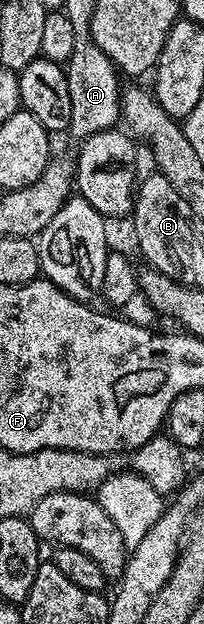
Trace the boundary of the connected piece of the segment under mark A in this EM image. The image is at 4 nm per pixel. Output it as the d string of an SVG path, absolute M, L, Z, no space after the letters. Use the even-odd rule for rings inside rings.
M88 27L77 28L71 58L65 61L63 67L67 78L67 90L71 93L71 122L67 129L68 135L73 135L74 141L80 142L91 134L99 134L114 127L121 120L122 77L111 58L107 58L107 54L103 54L103 50L95 46L95 42L89 36Z

